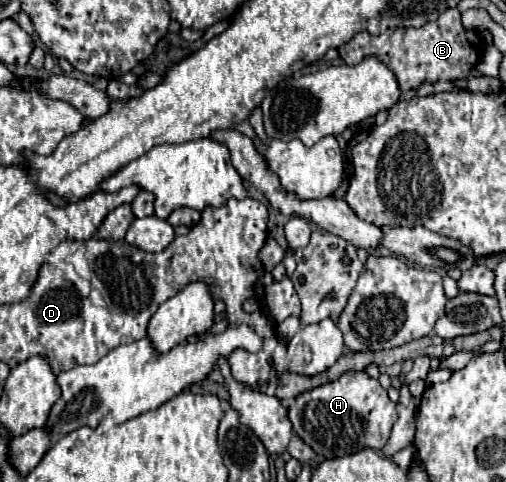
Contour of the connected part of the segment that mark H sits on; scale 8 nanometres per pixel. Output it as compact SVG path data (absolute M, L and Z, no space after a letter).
M366 371L342 373L336 381L298 395L294 405L288 409L294 433L322 459L352 455L364 447L376 451L382 449L388 443L396 417L396 405L388 399L378 379L372 379Z

